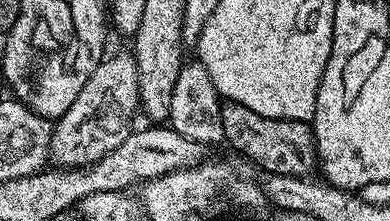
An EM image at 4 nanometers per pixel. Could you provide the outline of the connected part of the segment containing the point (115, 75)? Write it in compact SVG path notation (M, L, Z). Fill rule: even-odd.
M132 53L108 55L89 80L69 111L52 127L50 152L52 163L64 169L91 166L114 148L119 147L133 132L133 118L140 105L139 73Z

